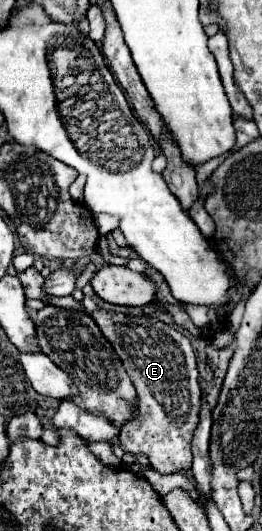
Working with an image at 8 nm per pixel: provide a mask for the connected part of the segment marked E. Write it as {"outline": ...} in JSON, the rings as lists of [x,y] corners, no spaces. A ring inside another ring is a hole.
{"outline":[[[97,309],[91,317],[95,317],[95,323],[103,329],[103,335],[117,351],[137,389],[139,417],[121,429],[119,439],[123,449],[135,455],[147,455],[151,467],[163,475],[191,469],[191,439],[199,423],[203,397],[189,339],[157,319],[127,317],[105,309]]]}

